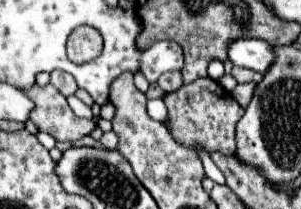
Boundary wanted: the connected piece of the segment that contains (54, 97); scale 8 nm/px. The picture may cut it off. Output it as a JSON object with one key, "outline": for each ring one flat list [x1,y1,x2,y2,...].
{"outline":[[34,84,30,88,22,88,22,92,34,102,30,120,42,132,48,132,56,140,62,140,62,142,78,140,96,128,92,120,74,116,74,112,66,102,66,96,60,94,52,84,46,84,46,86]]}

